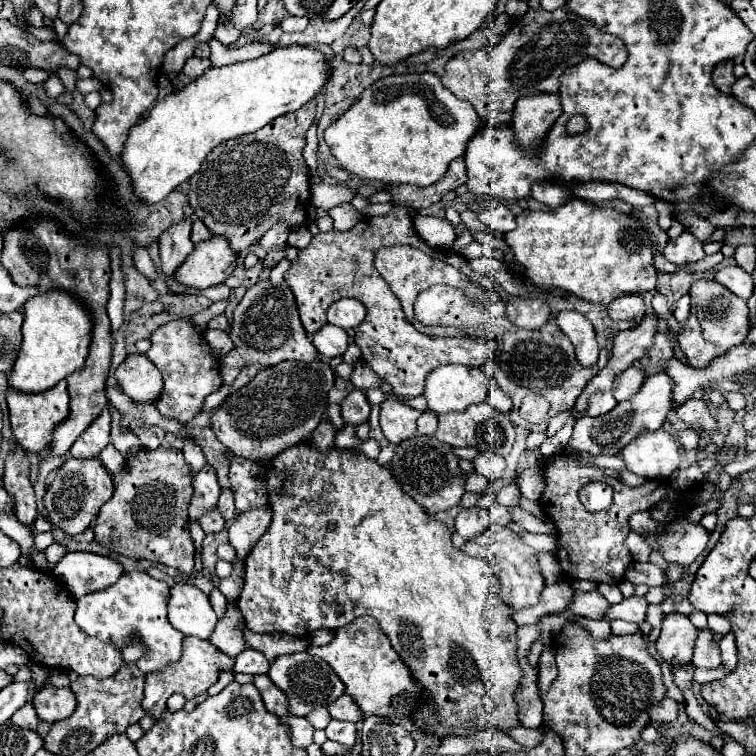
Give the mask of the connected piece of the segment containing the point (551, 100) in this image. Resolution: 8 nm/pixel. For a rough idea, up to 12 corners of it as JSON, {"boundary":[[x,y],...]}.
{"boundary":[[559,94],[515,102],[511,126],[521,146],[541,146],[561,116]]}

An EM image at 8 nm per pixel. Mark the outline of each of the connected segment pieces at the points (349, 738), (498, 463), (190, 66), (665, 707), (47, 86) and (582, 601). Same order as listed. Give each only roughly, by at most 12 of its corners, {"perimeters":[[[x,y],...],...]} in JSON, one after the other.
{"perimeters":[[[331,720],[327,738],[345,746],[355,744],[355,724]],[[497,452],[479,454],[473,466],[495,482],[503,476],[505,458]],[[189,58],[183,74],[193,80],[211,68],[211,60]],[[663,698],[651,708],[651,722],[665,724],[677,718],[677,702]],[[49,76],[41,82],[49,98],[57,98],[65,92],[57,76]],[[575,592],[569,610],[603,620],[611,604],[595,592]]]}

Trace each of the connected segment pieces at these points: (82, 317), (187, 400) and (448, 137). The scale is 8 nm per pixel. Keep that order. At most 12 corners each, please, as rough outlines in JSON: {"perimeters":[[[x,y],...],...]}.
{"perimeters":[[[63,290],[23,304],[9,386],[43,392],[83,368],[91,310]],[[191,318],[151,334],[157,410],[191,422],[219,390],[221,360]],[[435,74],[387,76],[325,130],[363,180],[425,187],[481,120]]]}

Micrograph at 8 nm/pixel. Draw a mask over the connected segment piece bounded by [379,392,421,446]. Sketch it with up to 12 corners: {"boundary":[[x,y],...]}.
{"boundary":[[395,400],[381,404],[379,424],[397,446],[415,436],[419,410]]}

